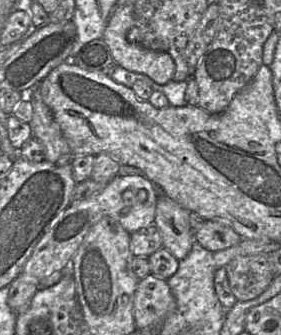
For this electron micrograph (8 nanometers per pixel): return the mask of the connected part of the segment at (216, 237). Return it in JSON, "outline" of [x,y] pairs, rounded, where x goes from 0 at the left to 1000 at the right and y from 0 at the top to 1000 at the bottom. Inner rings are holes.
{"outline":[[[730,657],[705,687],[690,687],[690,716],[765,755],[854,725],[861,707],[797,663]]]}

